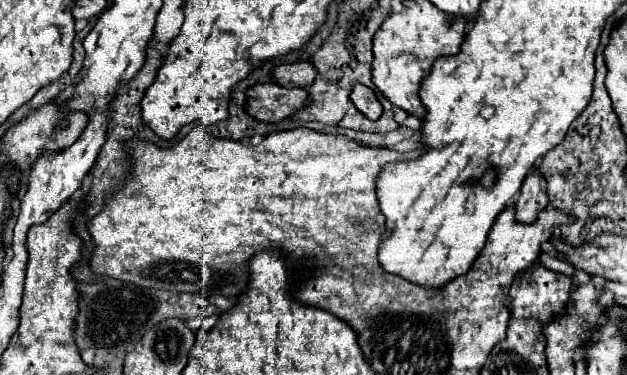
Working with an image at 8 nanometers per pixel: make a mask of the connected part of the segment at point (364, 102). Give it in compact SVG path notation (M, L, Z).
M355 84L355 86L353 86L351 102L355 104L355 108L357 108L359 112L363 112L363 114L365 114L367 118L371 118L371 120L377 120L377 118L381 116L381 112L383 112L383 108L381 108L379 100L375 98L373 90L367 88L367 86L363 86L363 84Z

